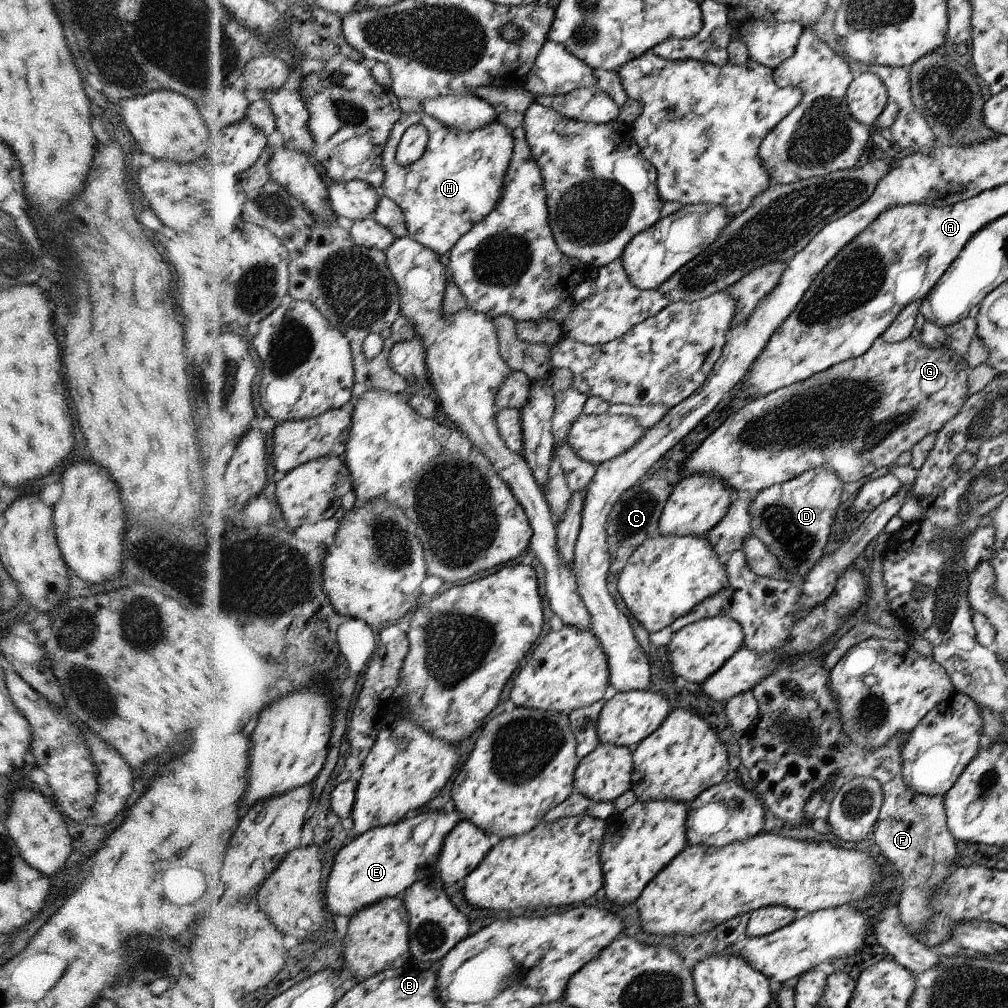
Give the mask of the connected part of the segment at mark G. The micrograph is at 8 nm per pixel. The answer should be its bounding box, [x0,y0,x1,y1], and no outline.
[682,337,972,493]

